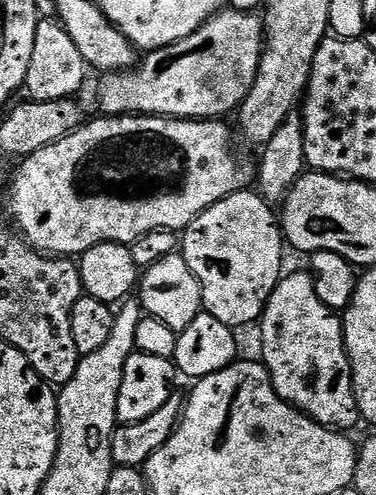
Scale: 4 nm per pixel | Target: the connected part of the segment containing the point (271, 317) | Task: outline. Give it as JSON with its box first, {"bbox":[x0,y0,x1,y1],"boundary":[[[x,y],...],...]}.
{"bbox":[260,271,360,433],"boundary":[[[298,271],[295,275],[283,274],[272,297],[266,302],[266,310],[262,312],[260,320],[260,328],[262,327],[260,359],[270,371],[270,380],[274,383],[276,393],[285,403],[291,403],[310,419],[315,419],[326,427],[346,433],[351,430],[349,427],[360,423],[360,416],[358,402],[354,396],[350,359],[346,355],[346,339],[342,336],[342,320],[328,305],[324,305],[324,301],[320,301],[313,274],[303,271]]]}

